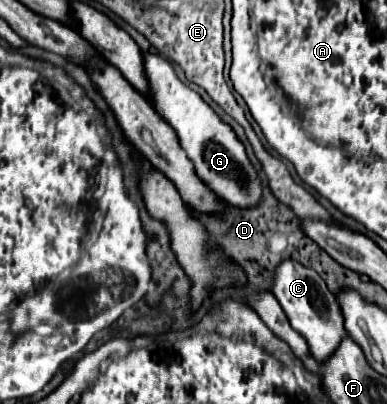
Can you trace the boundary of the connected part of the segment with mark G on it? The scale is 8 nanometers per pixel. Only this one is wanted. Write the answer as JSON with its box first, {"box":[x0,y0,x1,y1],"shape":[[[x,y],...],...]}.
{"box":[145,54,263,208],"shape":[[[145,54],[145,76],[151,86],[153,108],[175,128],[183,150],[195,164],[197,176],[223,200],[235,204],[237,208],[253,208],[263,198],[263,184],[245,154],[245,146],[235,136],[233,128],[225,124],[215,110],[189,86],[185,86],[171,62],[159,54]]]}

